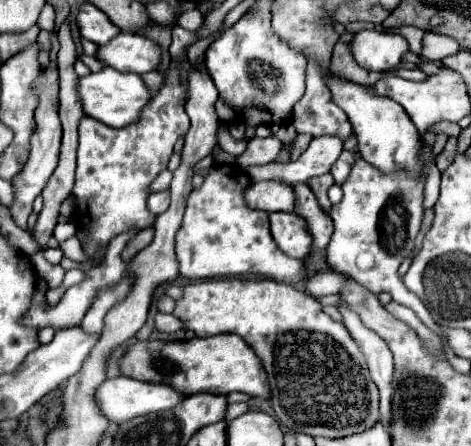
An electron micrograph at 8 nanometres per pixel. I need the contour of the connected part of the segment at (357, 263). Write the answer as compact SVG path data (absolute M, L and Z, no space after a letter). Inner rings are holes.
M358 159L342 185L342 201L334 205L330 213L330 217L334 219L334 235L328 244L328 263L334 267L334 271L356 279L360 285L376 295L388 291L396 303L410 307L424 321L424 325L428 325L434 333L440 333L440 325L436 325L424 303L410 293L410 289L398 275L398 267L410 255L414 239L420 231L424 215L424 177L424 169L416 175L382 175L378 169Z

